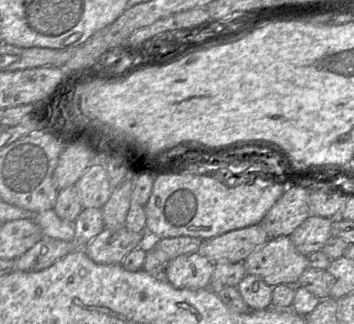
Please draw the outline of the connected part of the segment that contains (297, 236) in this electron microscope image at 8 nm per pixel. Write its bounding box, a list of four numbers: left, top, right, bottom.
[289,216,333,256]

